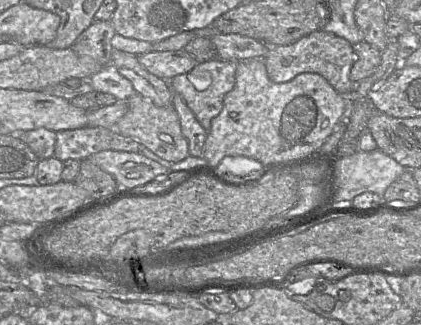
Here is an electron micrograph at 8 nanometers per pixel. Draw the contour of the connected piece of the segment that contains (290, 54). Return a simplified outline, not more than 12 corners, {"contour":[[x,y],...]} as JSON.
{"contour":[[324,30],[270,46],[268,77],[317,73],[345,97],[356,60],[348,40]]}

